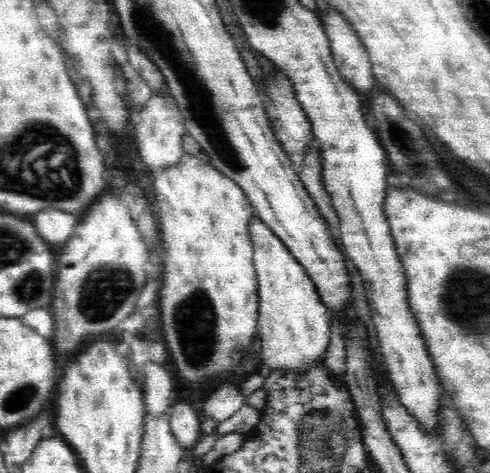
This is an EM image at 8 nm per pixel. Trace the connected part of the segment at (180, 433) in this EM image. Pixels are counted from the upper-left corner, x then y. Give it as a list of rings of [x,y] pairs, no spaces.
[[[173,402],[171,430],[184,448],[190,448],[200,440],[201,418],[200,412],[190,402]]]

